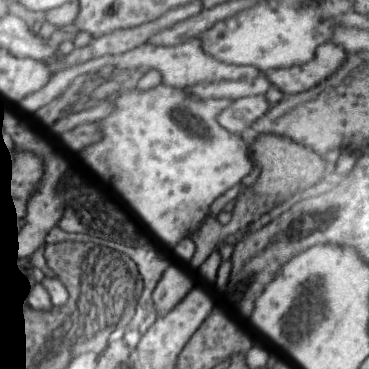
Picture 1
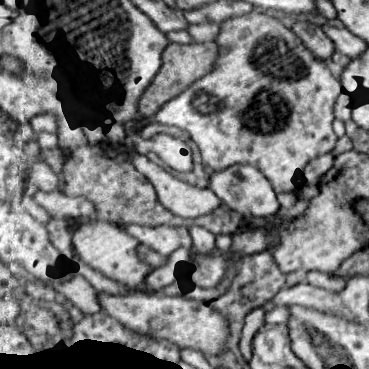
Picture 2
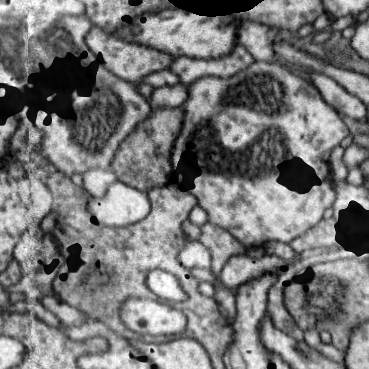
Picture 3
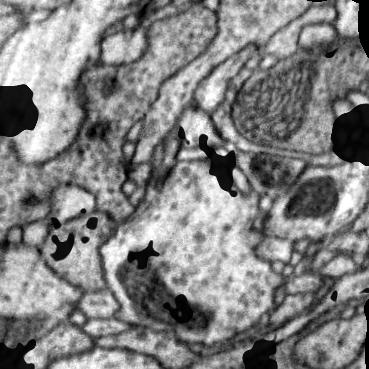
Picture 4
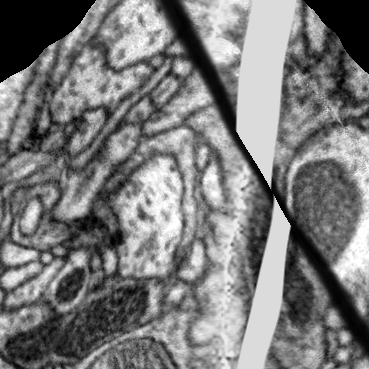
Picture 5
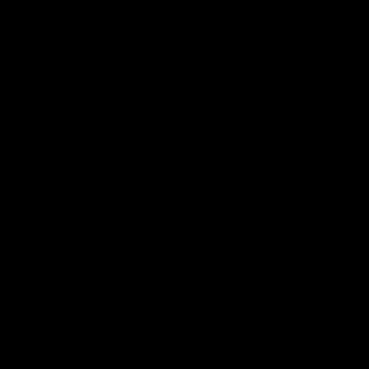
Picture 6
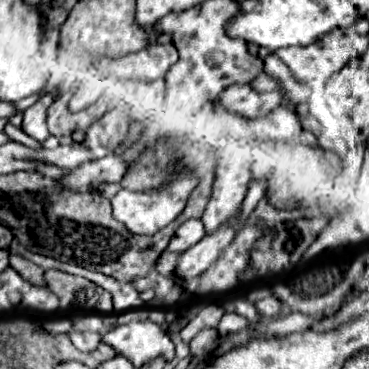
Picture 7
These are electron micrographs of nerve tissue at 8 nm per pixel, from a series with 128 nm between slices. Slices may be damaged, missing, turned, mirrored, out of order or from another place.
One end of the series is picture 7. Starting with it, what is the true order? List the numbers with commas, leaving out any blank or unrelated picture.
7, 5, 1, 4, 3, 2

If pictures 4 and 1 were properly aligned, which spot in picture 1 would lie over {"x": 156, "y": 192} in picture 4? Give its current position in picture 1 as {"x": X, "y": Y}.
{"x": 189, "y": 229}

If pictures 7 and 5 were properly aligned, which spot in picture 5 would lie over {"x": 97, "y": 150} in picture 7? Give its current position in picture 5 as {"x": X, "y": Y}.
{"x": 80, "y": 238}

